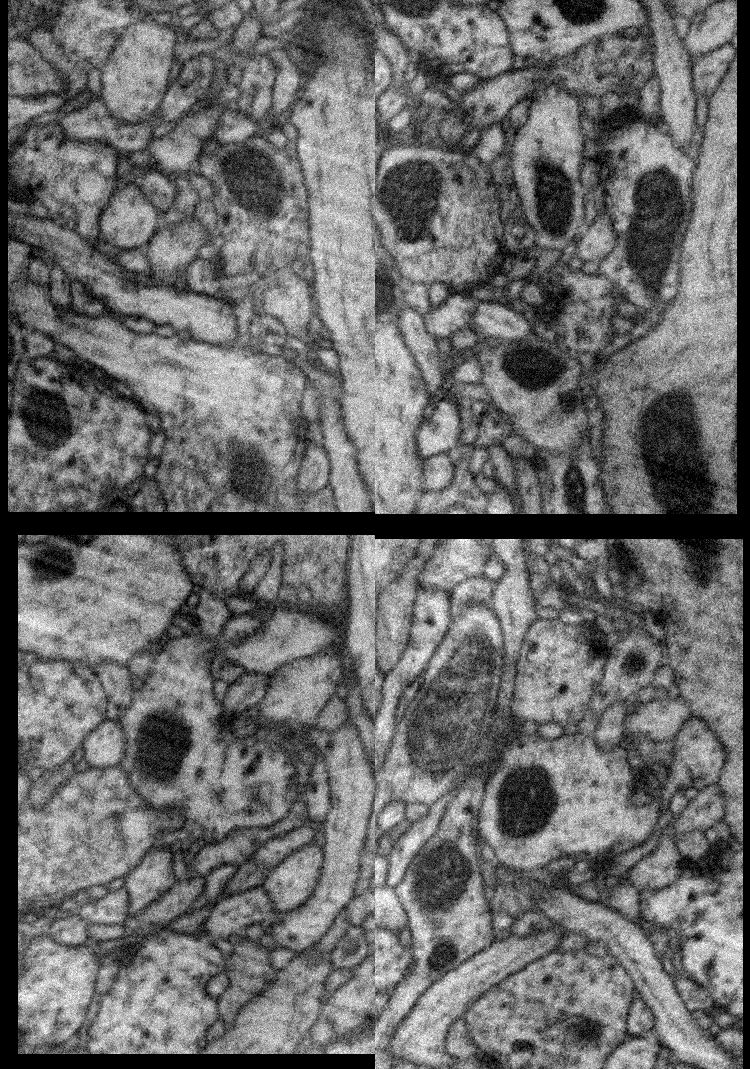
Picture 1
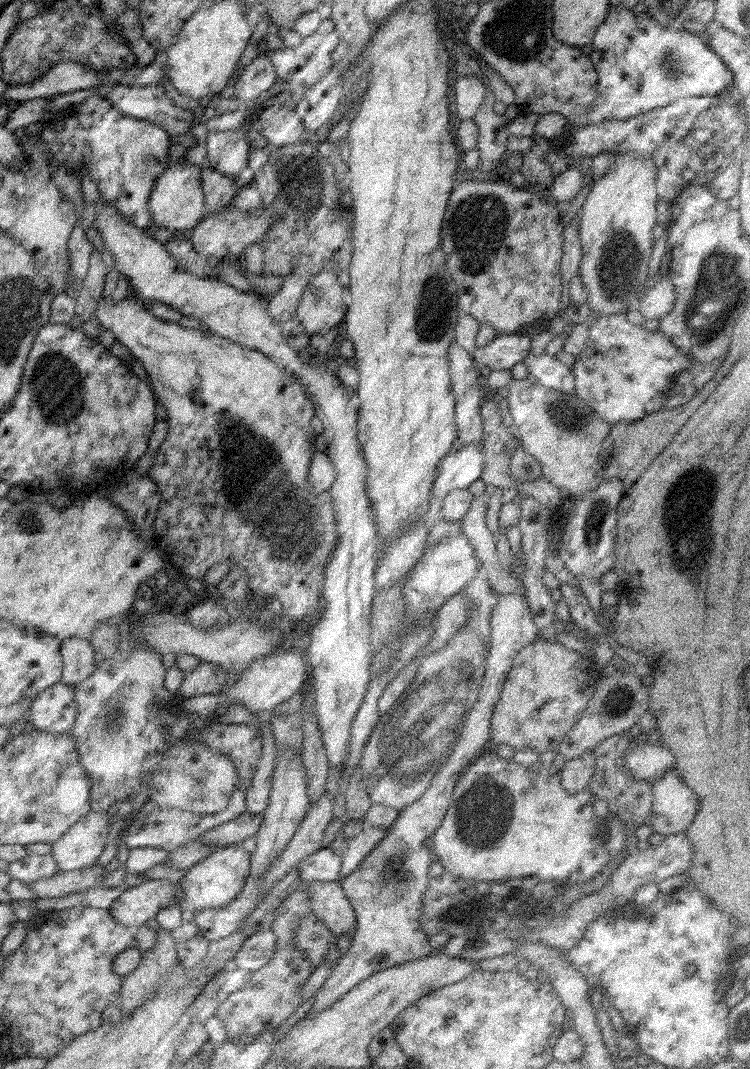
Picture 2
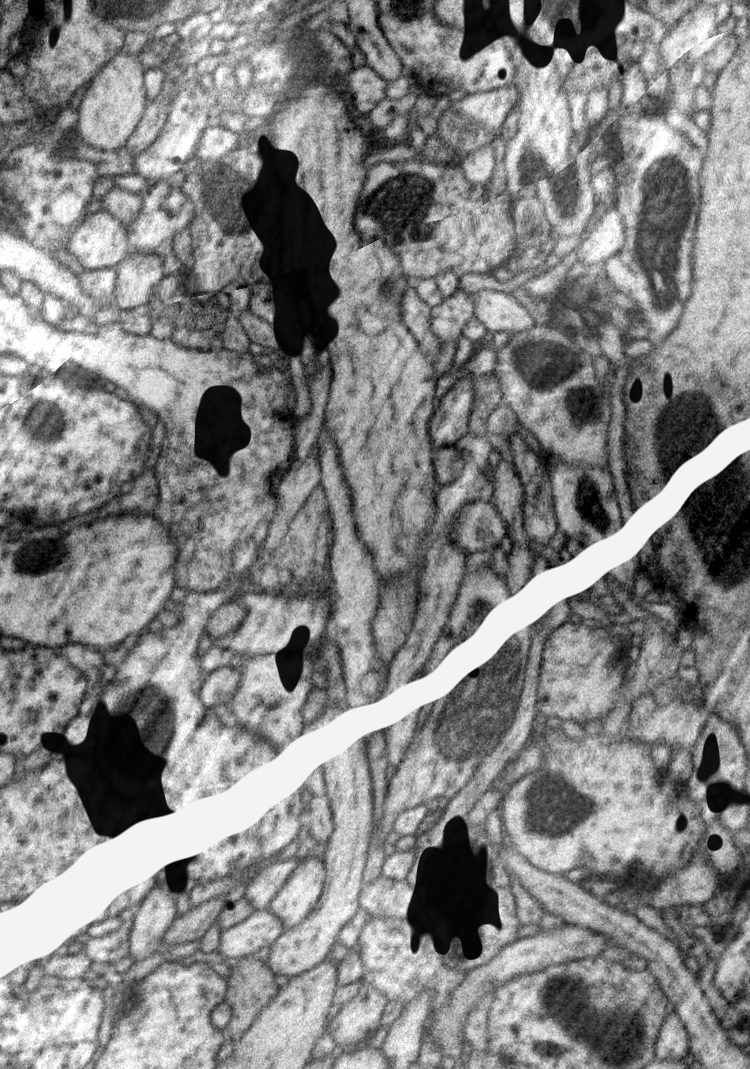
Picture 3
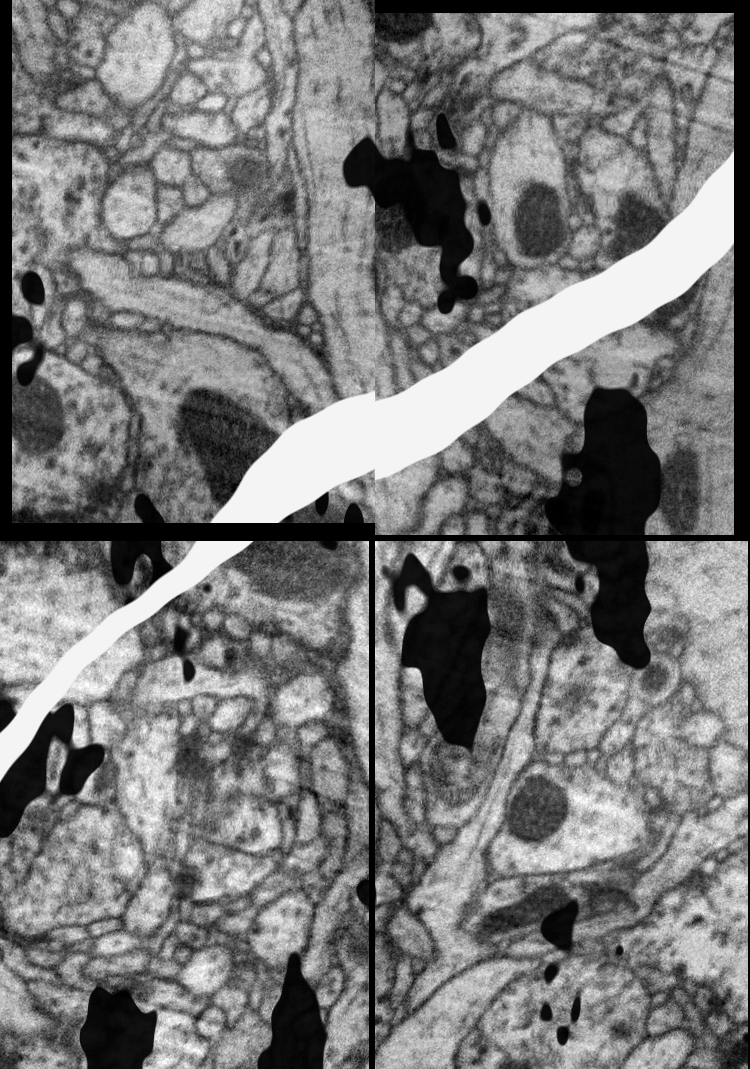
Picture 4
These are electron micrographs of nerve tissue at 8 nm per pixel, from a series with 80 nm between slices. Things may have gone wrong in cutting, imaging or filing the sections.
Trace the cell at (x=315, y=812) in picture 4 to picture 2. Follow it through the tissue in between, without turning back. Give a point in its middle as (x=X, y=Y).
(x=258, y=795)

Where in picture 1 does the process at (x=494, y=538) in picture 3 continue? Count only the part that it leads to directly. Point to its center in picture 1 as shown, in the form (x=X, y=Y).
(x=462, y=558)

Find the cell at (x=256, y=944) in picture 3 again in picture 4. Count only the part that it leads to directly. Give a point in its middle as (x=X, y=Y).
(x=209, y=969)

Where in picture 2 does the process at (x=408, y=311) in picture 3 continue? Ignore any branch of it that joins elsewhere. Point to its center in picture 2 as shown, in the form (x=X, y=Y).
(x=465, y=373)

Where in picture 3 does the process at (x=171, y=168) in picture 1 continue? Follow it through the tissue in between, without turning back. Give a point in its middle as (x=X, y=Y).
(x=188, y=117)

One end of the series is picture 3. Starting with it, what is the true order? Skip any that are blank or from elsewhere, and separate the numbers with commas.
3, 1, 2, 4

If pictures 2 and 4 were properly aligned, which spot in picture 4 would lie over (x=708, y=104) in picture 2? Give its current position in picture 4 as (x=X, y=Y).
(x=595, y=41)

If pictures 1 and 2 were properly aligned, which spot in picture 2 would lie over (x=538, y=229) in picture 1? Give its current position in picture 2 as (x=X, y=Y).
(x=597, y=283)

